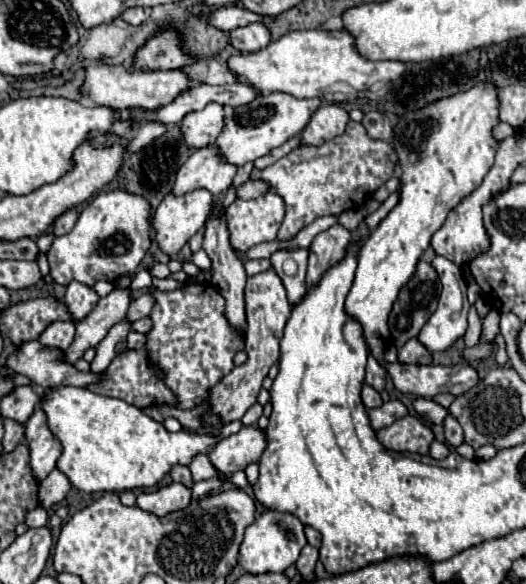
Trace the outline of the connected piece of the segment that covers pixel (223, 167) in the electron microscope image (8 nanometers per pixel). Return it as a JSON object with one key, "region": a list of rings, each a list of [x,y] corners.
{"region":[[[200,148],[190,154],[190,158],[182,164],[176,174],[174,196],[184,196],[192,190],[204,188],[212,196],[224,194],[236,176],[236,168],[226,164],[222,156],[218,156],[216,148]]]}

